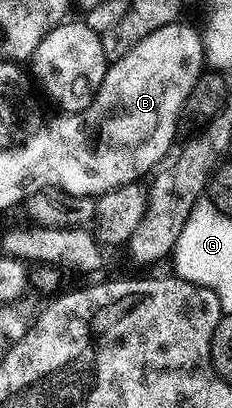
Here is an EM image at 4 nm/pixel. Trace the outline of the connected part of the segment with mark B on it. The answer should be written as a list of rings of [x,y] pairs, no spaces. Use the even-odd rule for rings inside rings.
[[[179,19],[160,27],[136,43],[120,60],[109,62],[103,82],[86,110],[63,112],[20,143],[20,195],[29,197],[32,193],[61,190],[74,197],[97,199],[116,187],[137,182],[141,173],[149,174],[167,160],[166,152],[174,136],[180,133],[184,103],[204,72],[201,32],[184,21]]]

